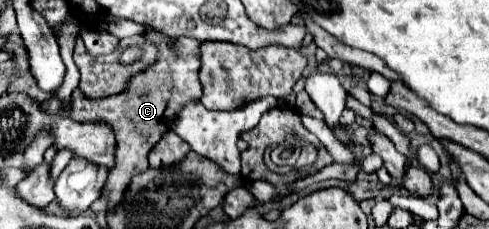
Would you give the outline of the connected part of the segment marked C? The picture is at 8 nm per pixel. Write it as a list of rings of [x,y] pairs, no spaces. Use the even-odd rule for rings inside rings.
[[[145,27],[145,37],[157,47],[159,59],[149,65],[149,69],[137,73],[131,77],[129,85],[115,95],[101,97],[101,99],[89,99],[83,95],[83,91],[75,89],[71,119],[81,123],[99,123],[107,121],[107,125],[113,129],[117,147],[115,147],[115,165],[109,169],[105,187],[101,191],[101,197],[109,201],[107,209],[115,209],[123,201],[123,193],[129,187],[129,181],[147,171],[147,153],[155,147],[155,143],[171,129],[181,109],[191,103],[199,101],[203,97],[203,89],[199,83],[199,41],[191,37],[177,37],[173,45],[165,41],[165,35],[153,27]]]

